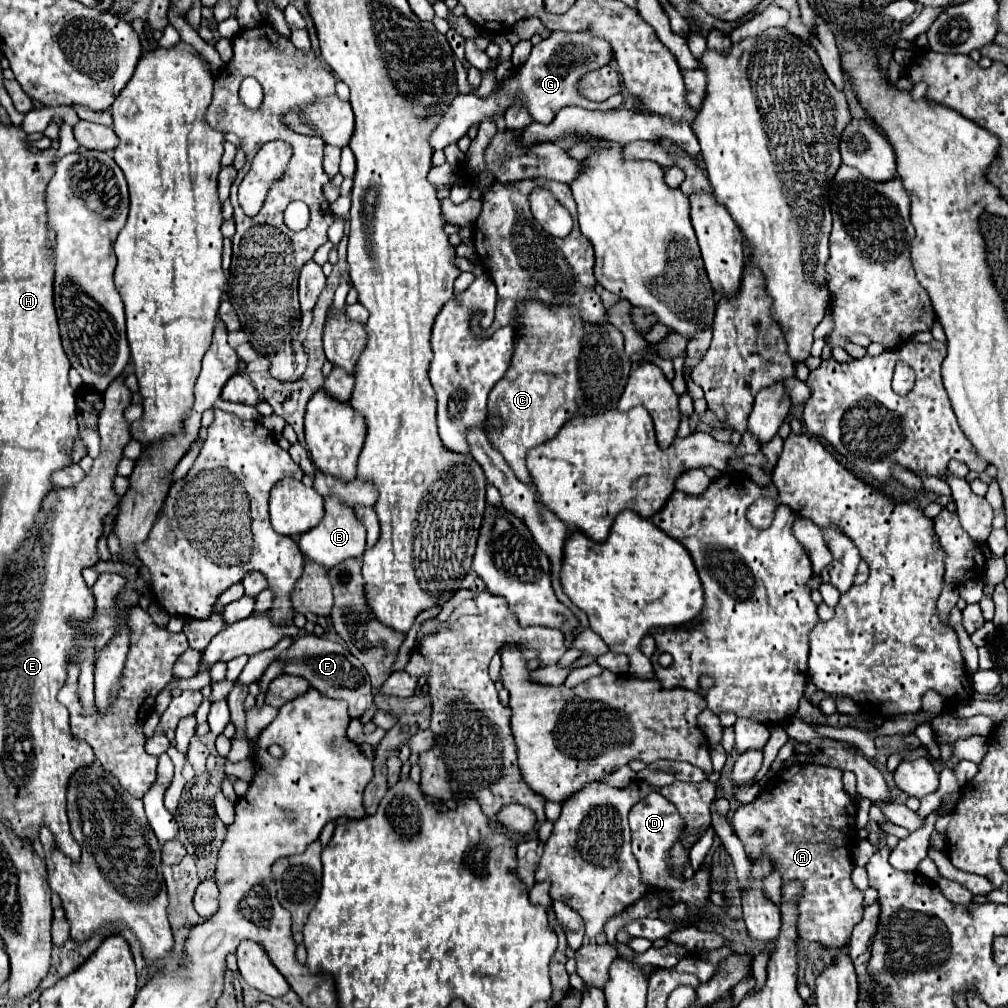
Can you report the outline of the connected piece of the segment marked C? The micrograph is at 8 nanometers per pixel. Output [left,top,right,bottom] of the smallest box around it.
[486,300,632,484]

